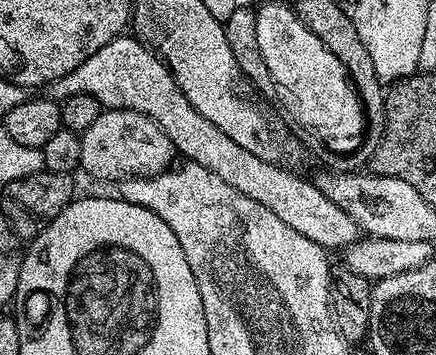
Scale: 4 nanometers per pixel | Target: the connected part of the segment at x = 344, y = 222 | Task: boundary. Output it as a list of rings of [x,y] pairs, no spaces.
[[[121,35],[106,43],[106,47],[94,51],[86,63],[47,86],[46,93],[53,99],[85,93],[98,99],[104,109],[129,109],[152,117],[154,123],[166,131],[181,158],[184,156],[191,164],[206,171],[214,171],[218,179],[230,183],[234,191],[242,191],[242,195],[254,199],[254,203],[262,203],[262,207],[274,211],[282,223],[294,227],[298,235],[306,235],[310,243],[318,243],[326,251],[343,251],[357,240],[358,230],[354,219],[350,219],[350,215],[346,215],[338,203],[330,203],[330,199],[322,195],[315,180],[308,178],[307,181],[299,177],[299,172],[286,169],[283,165],[266,163],[258,159],[258,155],[250,155],[250,151],[238,147],[230,135],[214,127],[210,119],[200,115],[190,105],[172,78],[171,69],[135,36]]]

